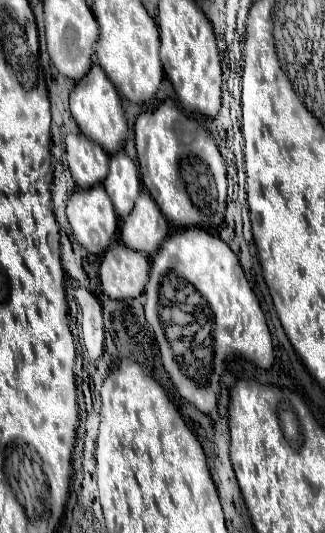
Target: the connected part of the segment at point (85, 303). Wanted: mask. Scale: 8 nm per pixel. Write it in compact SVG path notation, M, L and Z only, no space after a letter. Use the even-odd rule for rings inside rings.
M76 289L76 301L82 309L82 341L90 361L96 361L104 351L102 307L96 297L86 289Z

